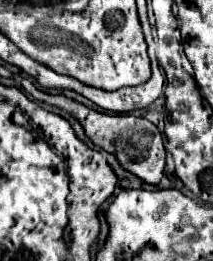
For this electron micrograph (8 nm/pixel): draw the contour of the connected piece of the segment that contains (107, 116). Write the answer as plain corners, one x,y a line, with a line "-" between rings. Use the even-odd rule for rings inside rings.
22,79
22,89
32,95
36,101
60,107
64,111
68,111
70,115
74,115
80,125
84,127
86,137
98,145
102,151
106,153
114,153
118,163
132,175
136,175
138,179
142,179
148,185
158,185
162,175
164,175
164,159
166,159
166,151
164,151
164,141
162,135
158,131
158,127
154,123
150,123
144,117
134,117
134,115
112,115
112,113
98,113
94,109
88,109
64,95
48,95
46,91
38,89
36,85
32,85
30,79

